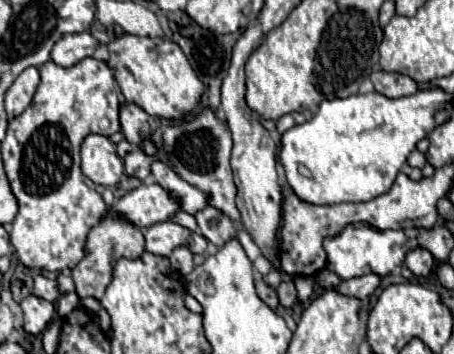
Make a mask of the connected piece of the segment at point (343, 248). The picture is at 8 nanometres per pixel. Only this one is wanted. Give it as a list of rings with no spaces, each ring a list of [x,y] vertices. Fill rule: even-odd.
[[[360,222],[346,226],[346,230],[332,238],[324,240],[324,250],[328,254],[328,270],[336,272],[340,278],[356,278],[362,274],[378,274],[380,278],[394,272],[396,266],[404,264],[406,258],[408,234],[404,230],[374,230],[370,225]]]

